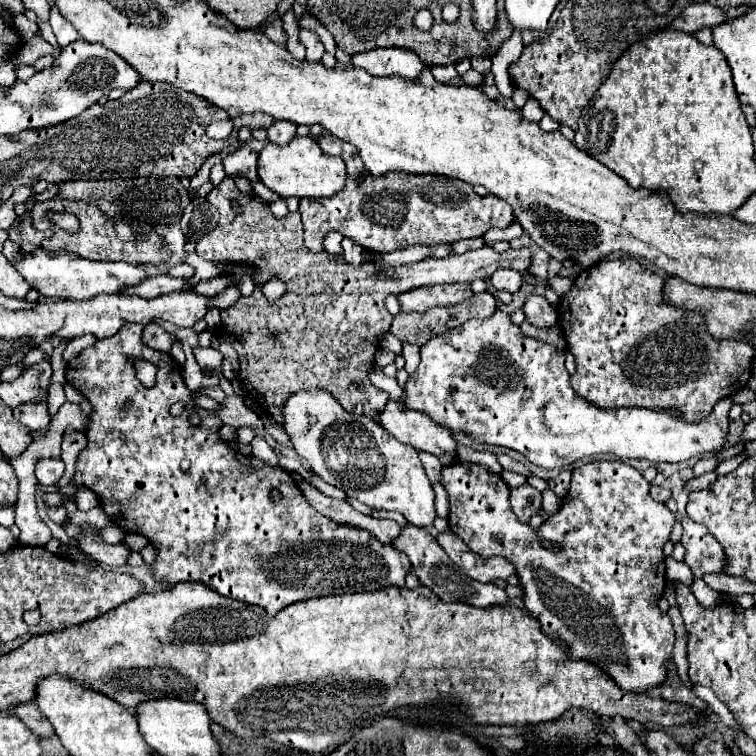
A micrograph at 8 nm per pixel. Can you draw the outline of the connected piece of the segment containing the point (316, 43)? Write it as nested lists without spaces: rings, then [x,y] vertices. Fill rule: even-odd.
[[[300,30],[300,42],[306,46],[306,60],[308,62],[319,62],[325,53],[325,48],[320,42],[320,38],[314,32]]]

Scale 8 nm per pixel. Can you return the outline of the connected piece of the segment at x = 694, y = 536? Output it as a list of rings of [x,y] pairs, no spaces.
[[[688,516],[682,520],[682,544],[686,548],[684,562],[690,566],[696,578],[708,572],[722,572],[724,552],[722,546],[710,536],[706,526],[698,526]]]

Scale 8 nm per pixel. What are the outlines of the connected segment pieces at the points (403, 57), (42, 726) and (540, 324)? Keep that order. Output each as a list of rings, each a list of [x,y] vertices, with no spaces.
[[[376,48],[370,52],[360,52],[352,56],[352,64],[364,68],[374,76],[402,76],[408,80],[416,80],[422,74],[422,60],[418,54],[408,48]]]
[[[20,704],[12,710],[14,716],[18,716],[34,734],[44,736],[44,738],[52,738],[56,732],[52,728],[52,724],[42,716],[42,712],[38,710],[36,704]]]
[[[530,294],[522,306],[526,320],[534,324],[536,328],[550,328],[556,324],[558,314],[556,308],[542,296],[542,294]]]

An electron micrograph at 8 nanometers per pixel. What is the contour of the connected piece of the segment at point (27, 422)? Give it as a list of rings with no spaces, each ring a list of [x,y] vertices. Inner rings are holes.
[[[44,402],[18,406],[14,410],[14,418],[20,420],[24,426],[28,426],[32,432],[44,430],[50,424],[50,416],[48,416],[48,410],[46,410],[46,404]]]

